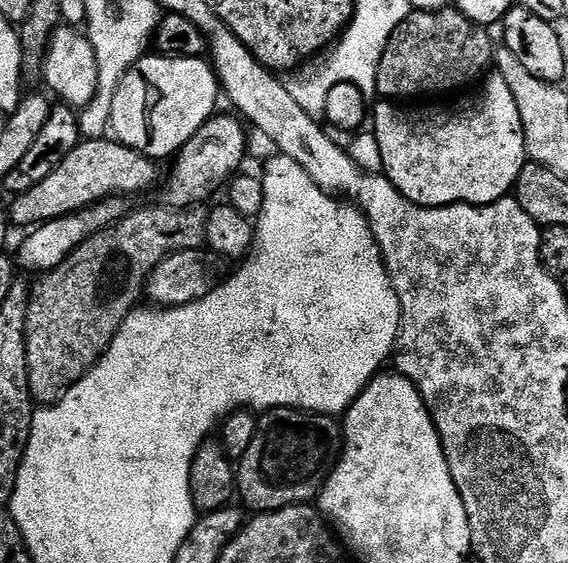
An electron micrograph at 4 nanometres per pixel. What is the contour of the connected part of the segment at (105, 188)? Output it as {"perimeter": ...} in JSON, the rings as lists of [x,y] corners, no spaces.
{"perimeter":[[[115,138],[103,140],[81,139],[80,143],[30,190],[19,193],[10,204],[10,220],[23,230],[31,230],[54,218],[69,216],[90,208],[110,196],[132,198],[135,192],[148,192],[156,184],[157,161],[143,156],[138,150],[120,143]]]}

